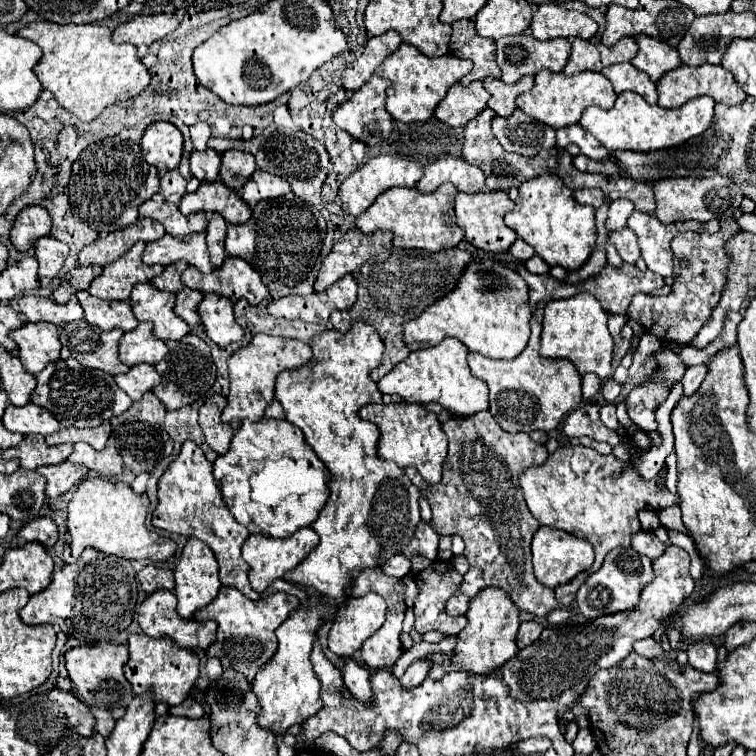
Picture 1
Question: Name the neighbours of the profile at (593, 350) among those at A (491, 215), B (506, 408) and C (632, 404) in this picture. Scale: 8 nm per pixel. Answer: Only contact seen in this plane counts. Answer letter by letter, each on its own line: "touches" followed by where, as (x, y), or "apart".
A: apart
B: touches (552, 357)
C: apart

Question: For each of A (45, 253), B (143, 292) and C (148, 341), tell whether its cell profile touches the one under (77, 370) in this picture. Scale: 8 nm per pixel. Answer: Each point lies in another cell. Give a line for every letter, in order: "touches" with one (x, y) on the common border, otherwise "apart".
A: apart
B: apart
C: apart

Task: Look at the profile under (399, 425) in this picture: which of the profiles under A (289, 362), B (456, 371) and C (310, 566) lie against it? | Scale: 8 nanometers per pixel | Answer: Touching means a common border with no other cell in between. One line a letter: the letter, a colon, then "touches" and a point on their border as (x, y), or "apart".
A: apart
B: touches (414, 402)
C: touches (378, 435)

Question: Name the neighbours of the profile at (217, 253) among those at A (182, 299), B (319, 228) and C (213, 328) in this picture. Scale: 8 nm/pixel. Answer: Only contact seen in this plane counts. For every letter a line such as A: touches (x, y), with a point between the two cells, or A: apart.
A: apart
B: touches (224, 241)
C: apart

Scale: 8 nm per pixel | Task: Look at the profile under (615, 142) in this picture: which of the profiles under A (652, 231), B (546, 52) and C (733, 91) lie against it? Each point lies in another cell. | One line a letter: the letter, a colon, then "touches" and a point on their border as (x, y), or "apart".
A: apart
B: apart
C: touches (687, 101)

